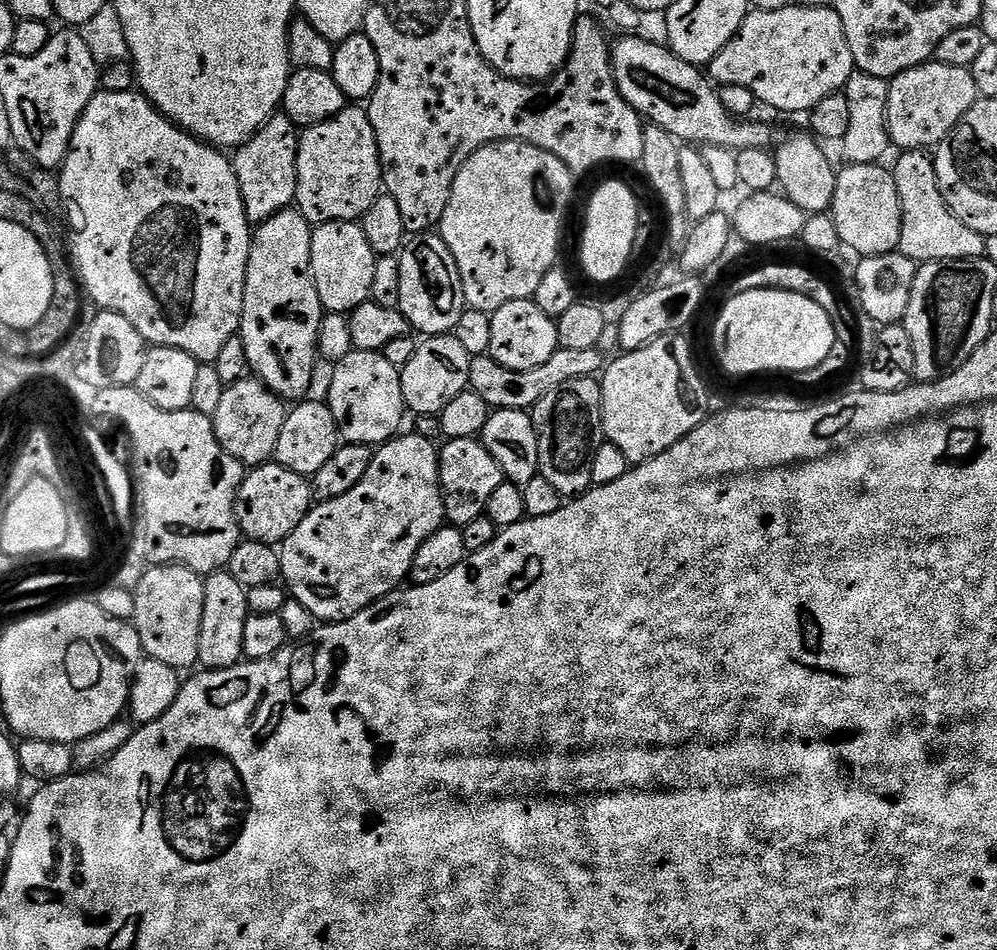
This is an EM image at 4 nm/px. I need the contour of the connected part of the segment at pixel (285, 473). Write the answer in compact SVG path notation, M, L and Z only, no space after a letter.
M269 462L251 469L241 482L236 495L236 521L247 539L279 546L291 534L294 526L306 518L313 506L309 477L299 476L294 474L294 470L286 470L281 464Z

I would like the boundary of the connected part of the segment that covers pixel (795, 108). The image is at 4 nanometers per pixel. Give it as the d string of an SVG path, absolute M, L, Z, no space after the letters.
M799 6L769 12L749 11L736 37L726 42L726 46L722 46L722 50L706 68L707 75L717 85L746 86L746 90L753 92L761 105L769 104L780 112L801 112L801 114L811 112L814 106L818 106L818 102L822 102L822 98L830 98L830 94L843 92L855 71L857 67L854 54L850 54L850 42L846 42L846 30L835 7Z

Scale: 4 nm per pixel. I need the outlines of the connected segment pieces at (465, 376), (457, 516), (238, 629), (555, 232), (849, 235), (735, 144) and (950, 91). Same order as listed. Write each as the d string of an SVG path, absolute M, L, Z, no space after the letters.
M455 334L421 339L414 350L414 358L400 369L405 409L420 416L439 417L440 412L446 410L446 405L458 398L458 394L469 391L471 361L472 355L462 342L458 342Z
M454 438L439 449L440 489L444 495L444 515L452 526L463 526L474 522L474 518L484 515L486 502L494 495L494 490L506 482L502 466L494 462L494 454L486 450L483 439Z
M227 570L213 572L204 581L202 634L198 638L198 664L201 669L229 668L244 660L242 634L246 631L248 589Z
M500 140L497 144L488 144L478 149L458 170L458 178L454 178L454 186L450 190L450 202L446 202L446 214L442 214L438 225L438 235L450 246L450 254L454 254L454 262L458 262L458 274L464 287L464 303L468 308L477 308L489 314L498 311L506 302L515 300L531 300L536 295L538 285L551 268L557 267L560 256L560 235L564 232L564 215L572 204L572 180L574 174L554 154L542 150L533 144L524 144L520 140Z
M848 164L839 169L836 178L834 202L830 215L838 230L841 245L852 252L857 252L857 257L877 256L890 254L897 251L900 246L902 234L902 206L898 202L898 186L894 186L894 178L887 167L880 164Z
M624 34L620 41L611 45L612 69L618 82L618 90L634 111L640 113L645 121L670 130L670 134L688 146L707 146L717 144L720 148L739 150L742 148L771 149L772 128L768 124L751 124L751 119L733 116L722 104L717 85L697 65L678 58L671 48L663 43L655 44L652 40L643 40L640 34Z
M929 62L895 76L888 85L888 139L900 150L932 150L952 135L960 120L975 106L978 93L967 68Z

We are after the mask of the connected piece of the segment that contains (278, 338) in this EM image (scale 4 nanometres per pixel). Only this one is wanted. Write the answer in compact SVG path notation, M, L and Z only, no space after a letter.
M295 207L274 214L274 218L255 229L246 270L246 290L238 334L246 346L248 366L269 390L288 402L299 401L311 393L308 391L312 388L312 375L316 372L316 360L318 361L320 324L326 315L312 281L312 230L313 225Z

